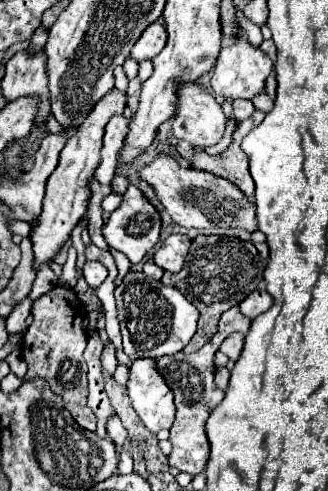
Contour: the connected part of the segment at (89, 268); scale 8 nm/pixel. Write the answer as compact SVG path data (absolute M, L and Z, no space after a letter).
M86 262L84 264L84 280L90 288L98 288L108 276L108 270L100 262Z

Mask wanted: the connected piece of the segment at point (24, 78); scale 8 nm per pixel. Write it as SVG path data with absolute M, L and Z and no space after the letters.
M28 48L16 52L8 62L6 62L6 74L2 80L2 90L4 98L16 100L20 96L40 96L40 112L34 120L34 124L44 122L46 116L50 114L50 94L48 94L48 74L44 70L44 48L30 52Z

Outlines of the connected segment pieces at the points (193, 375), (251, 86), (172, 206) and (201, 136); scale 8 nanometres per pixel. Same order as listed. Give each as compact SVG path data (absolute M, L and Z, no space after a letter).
M238 306L226 310L220 318L218 324L218 332L204 344L204 348L200 348L194 354L168 354L162 358L156 358L156 370L160 376L164 376L166 384L170 386L170 390L174 392L174 402L176 402L176 422L170 428L170 442L172 442L172 452L170 452L170 466L178 468L180 472L188 472L188 474L200 474L208 462L208 436L204 430L206 418L210 416L210 412L222 402L224 392L216 386L214 382L214 354L218 352L220 344L224 342L224 338L232 332L248 332L250 328L250 320L246 316L242 316L242 312L238 310Z
M238 34L230 46L222 46L222 52L212 76L212 88L220 96L250 100L252 96L264 92L264 80L268 78L272 68L274 68L274 62L262 52L262 48L252 46L244 34Z
M164 152L156 154L156 158L150 164L142 166L138 172L140 178L154 188L158 200L164 204L170 218L184 228L234 226L234 228L246 228L248 232L254 232L258 228L256 206L236 186L232 186L232 182L220 176L208 174L204 170L182 168L170 154Z
M184 84L180 88L172 126L178 140L188 140L198 148L214 146L224 136L226 120L220 104L200 84Z

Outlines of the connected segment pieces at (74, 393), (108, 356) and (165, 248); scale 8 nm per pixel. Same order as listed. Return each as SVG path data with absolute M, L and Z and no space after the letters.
M56 284L34 302L34 322L22 336L22 354L28 362L26 378L44 378L50 388L64 398L74 420L86 430L96 430L96 416L86 408L86 362L82 360L82 352L86 348L88 334L84 330L84 314L84 306L76 292L68 286Z
M108 344L106 348L104 348L104 352L102 352L102 374L108 374L108 376L112 376L114 374L114 370L116 370L116 366L118 366L118 360L116 360L116 354L114 354L114 346L112 344Z
M170 234L164 240L164 244L156 250L154 262L164 270L178 272L186 260L190 244L192 244L192 238L188 238L186 234Z

